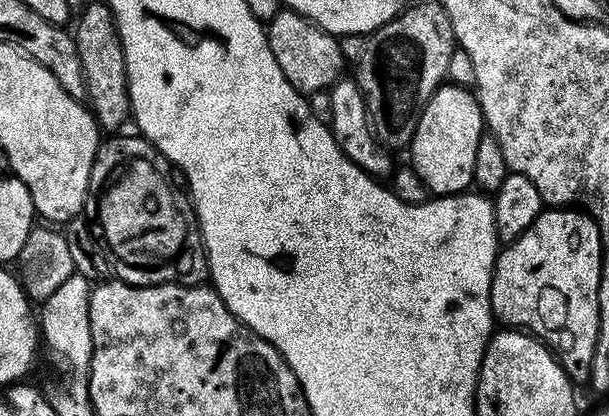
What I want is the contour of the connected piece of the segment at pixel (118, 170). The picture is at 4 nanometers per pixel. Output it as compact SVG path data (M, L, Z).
M111 135L111 140L103 139L99 143L98 153L92 162L84 209L84 219L100 242L113 275L125 284L140 288L153 284L205 285L210 280L206 244L202 240L202 231L198 229L198 216L183 181L172 171L170 159L145 136L122 135Z

